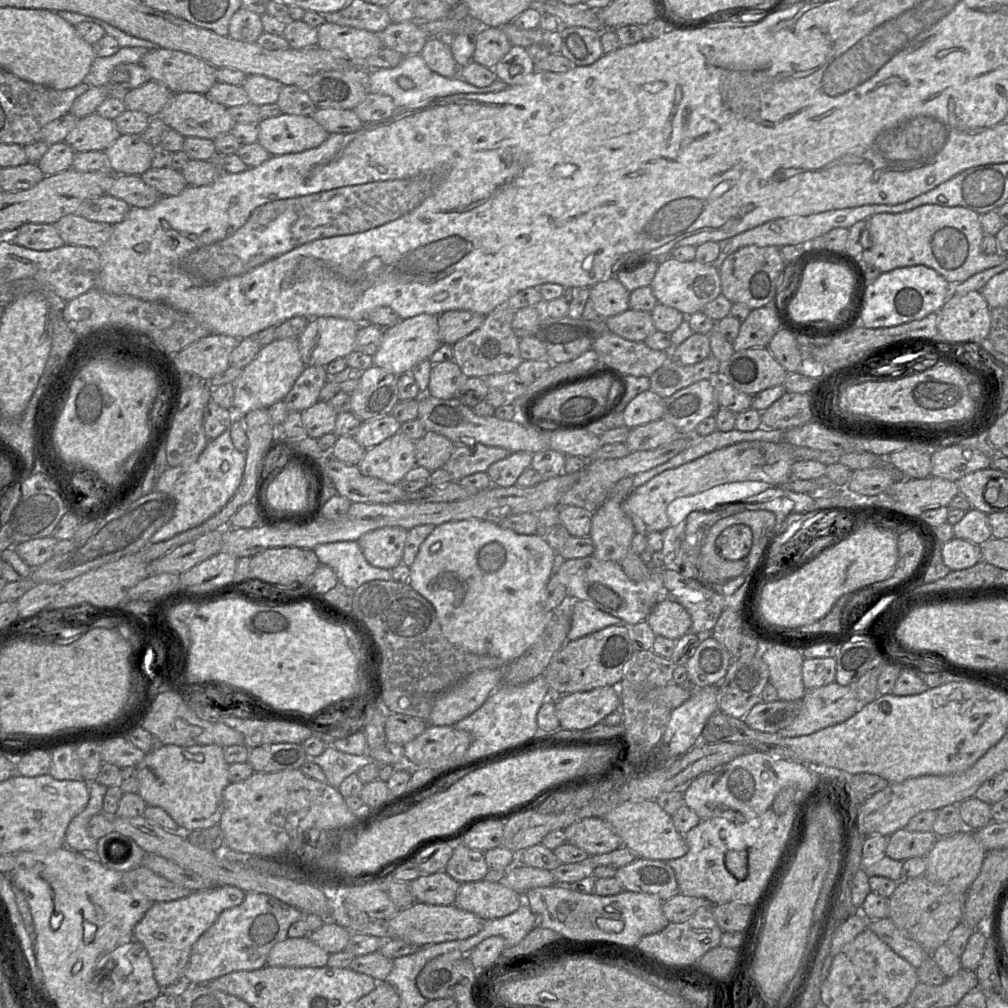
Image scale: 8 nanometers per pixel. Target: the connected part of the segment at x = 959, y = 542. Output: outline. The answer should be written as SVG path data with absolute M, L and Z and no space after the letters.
M956 537L943 543L941 552L951 571L969 568L982 560L980 545Z

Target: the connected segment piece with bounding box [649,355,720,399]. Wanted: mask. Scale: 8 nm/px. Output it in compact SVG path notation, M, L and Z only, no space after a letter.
M712 355L693 365L668 359L650 377L650 390L662 398L704 379L720 379L720 362Z

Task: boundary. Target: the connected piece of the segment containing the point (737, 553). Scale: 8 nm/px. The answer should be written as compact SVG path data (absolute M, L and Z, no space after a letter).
M735 524L724 529L715 542L719 556L736 561L748 556L753 545L753 533L749 526Z

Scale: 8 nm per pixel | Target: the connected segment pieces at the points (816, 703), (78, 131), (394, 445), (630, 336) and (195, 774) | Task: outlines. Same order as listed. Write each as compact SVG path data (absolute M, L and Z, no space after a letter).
M834 681L807 689L801 699L800 712L789 726L778 733L784 737L810 735L846 721L859 708L857 695L850 686L842 686Z
M97 113L79 119L74 129L69 132L66 142L76 153L86 151L104 151L119 137L114 120L104 118Z
M401 431L366 449L364 457L357 464L362 474L390 484L400 483L415 465L415 441Z
M629 308L604 320L609 331L630 341L644 342L656 331L651 312L647 311Z
M158 746L136 766L138 794L147 806L165 810L183 833L218 825L223 815L223 791L230 784L229 766L221 746Z

